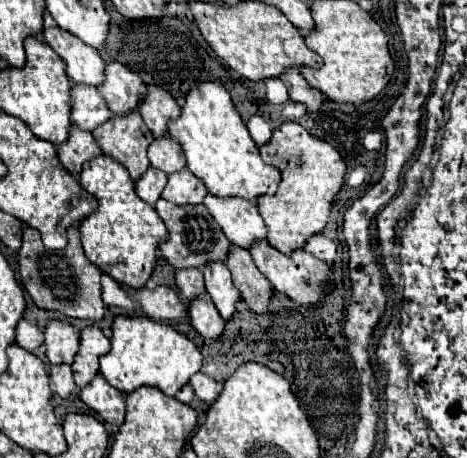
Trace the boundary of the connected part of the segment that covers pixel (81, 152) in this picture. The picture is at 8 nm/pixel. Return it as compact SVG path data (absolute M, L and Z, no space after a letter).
M76 125L70 127L70 137L66 143L56 145L58 147L58 157L62 161L62 165L72 173L72 175L80 175L82 165L94 157L102 155L100 145L94 141L92 133L86 133L82 129L78 129Z

